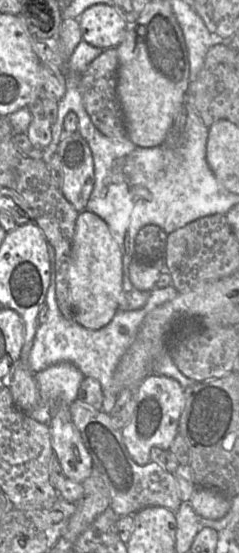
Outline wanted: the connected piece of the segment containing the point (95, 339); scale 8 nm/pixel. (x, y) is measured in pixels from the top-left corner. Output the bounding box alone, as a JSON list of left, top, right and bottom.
[28,244,178,413]

